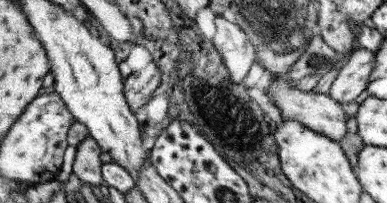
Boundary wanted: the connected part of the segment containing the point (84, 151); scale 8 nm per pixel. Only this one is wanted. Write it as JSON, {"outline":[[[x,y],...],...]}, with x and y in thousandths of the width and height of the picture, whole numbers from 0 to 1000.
{"outline":[[[225,670],[194,724],[196,759],[186,798],[186,852],[233,916],[256,921],[266,901],[258,842],[258,754],[248,700]]]}

